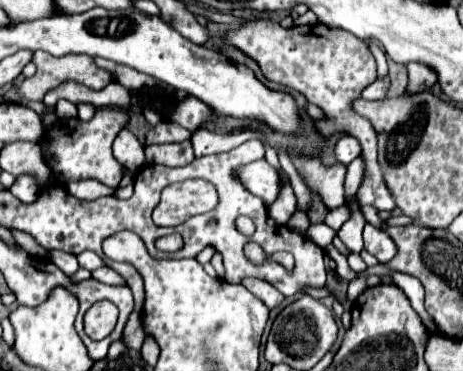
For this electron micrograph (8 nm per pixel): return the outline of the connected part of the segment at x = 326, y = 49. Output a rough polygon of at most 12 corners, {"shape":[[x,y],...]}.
{"shape":[[253,19],[219,37],[357,137],[361,205],[393,211],[377,131],[353,101],[377,79],[367,43],[327,25]]}

